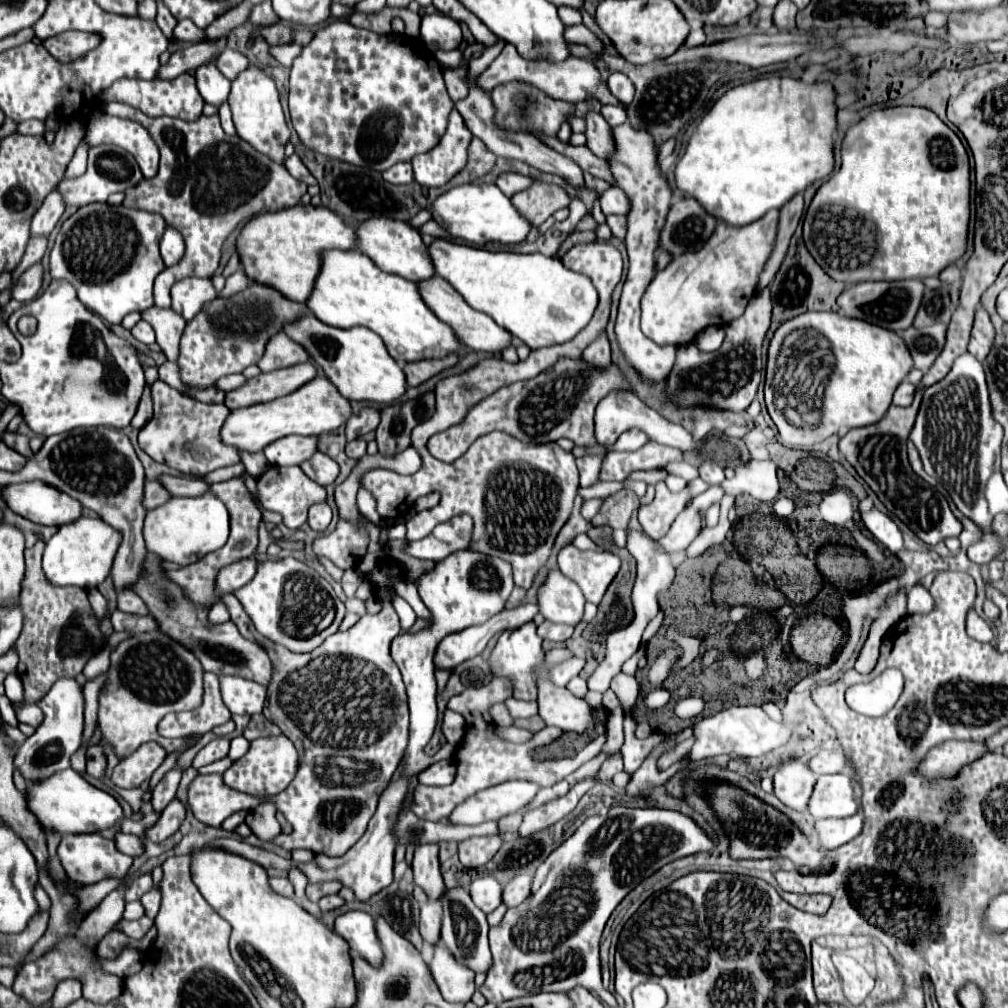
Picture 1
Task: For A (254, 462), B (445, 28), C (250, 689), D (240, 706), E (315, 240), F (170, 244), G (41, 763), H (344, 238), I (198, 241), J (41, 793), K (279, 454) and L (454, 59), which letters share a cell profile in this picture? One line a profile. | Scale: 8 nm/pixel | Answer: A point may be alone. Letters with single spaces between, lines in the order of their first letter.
A
B
C D
E H
F
G
I
J
K
L

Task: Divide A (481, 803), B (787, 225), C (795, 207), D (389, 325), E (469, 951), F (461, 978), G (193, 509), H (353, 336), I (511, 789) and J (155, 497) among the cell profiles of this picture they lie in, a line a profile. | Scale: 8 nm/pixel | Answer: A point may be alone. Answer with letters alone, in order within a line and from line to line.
A I
B C
D
E
F
G
H
J

